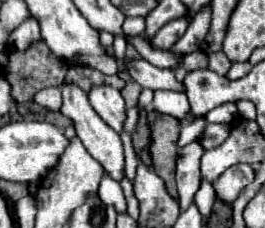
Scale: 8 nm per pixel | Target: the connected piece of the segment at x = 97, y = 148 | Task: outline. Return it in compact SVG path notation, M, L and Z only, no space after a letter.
M74 84L62 86L62 98L64 98L64 104L62 104L60 112L74 122L76 136L82 140L82 144L86 146L86 150L102 164L102 168L106 170L106 174L110 174L110 178L114 178L116 182L120 182L120 180L124 178L124 152L122 152L120 134L114 132L114 130L94 112L94 108L90 106L86 94L84 94L78 86L74 86Z

